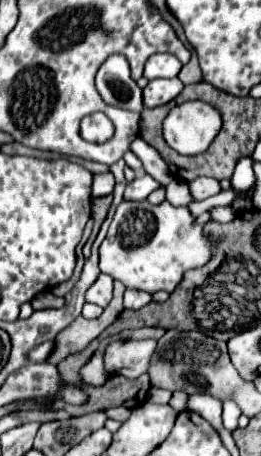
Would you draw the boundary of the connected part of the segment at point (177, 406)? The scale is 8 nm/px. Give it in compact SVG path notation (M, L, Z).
M174 391L174 393L172 393L172 399L170 399L170 407L172 407L174 411L182 413L184 409L188 409L186 405L188 405L188 395L186 395L184 391Z

